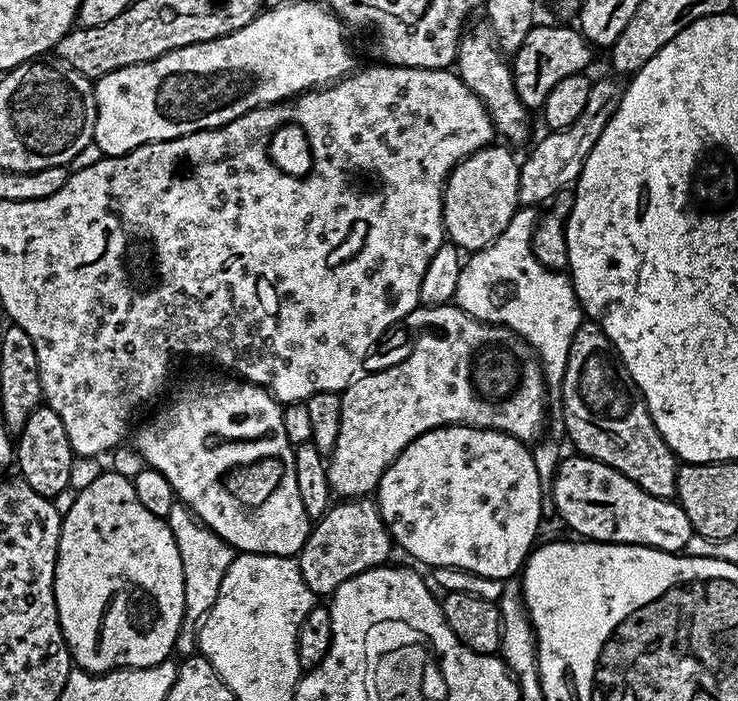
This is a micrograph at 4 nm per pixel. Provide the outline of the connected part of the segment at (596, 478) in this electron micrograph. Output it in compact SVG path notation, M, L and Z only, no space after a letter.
M572 454L572 457L562 459L559 471L550 485L552 485L552 500L556 503L556 512L564 519L565 526L570 531L577 532L572 534L589 542L641 544L647 548L680 554L687 549L690 538L694 535L690 526L690 518L686 518L686 510L682 510L675 499L663 500L654 494L646 494L646 490L630 482L630 478L626 478L618 470L592 460L588 456Z

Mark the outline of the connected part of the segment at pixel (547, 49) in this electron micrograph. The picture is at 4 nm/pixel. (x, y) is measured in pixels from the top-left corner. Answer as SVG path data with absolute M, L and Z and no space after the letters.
M537 23L535 28L526 34L522 46L511 57L512 77L518 90L518 98L529 110L543 109L546 94L562 82L562 78L570 78L570 74L581 74L584 67L592 60L593 45L575 27L563 28L560 24Z

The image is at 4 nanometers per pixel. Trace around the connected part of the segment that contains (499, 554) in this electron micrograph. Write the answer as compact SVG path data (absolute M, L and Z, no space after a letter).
M447 424L444 428L435 428L410 442L398 458L385 470L374 493L377 506L380 507L380 517L388 528L397 545L400 544L416 560L429 564L432 570L437 568L460 568L464 572L473 572L486 578L507 581L513 579L523 569L524 561L528 559L534 545L537 543L536 531L540 528L540 485L542 479L535 469L535 458L530 451L529 445L522 440L515 440L498 430L489 428L471 428L468 424Z

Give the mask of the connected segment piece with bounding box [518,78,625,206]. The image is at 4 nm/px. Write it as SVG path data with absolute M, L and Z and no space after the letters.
M593 79L586 110L574 118L569 128L545 131L545 136L529 150L528 157L519 161L518 198L521 205L547 205L552 197L575 185L582 166L586 166L586 158L590 158L590 150L594 150L594 142L602 138L602 130L606 130L610 118L614 118L624 97L624 89L625 85L616 80Z

